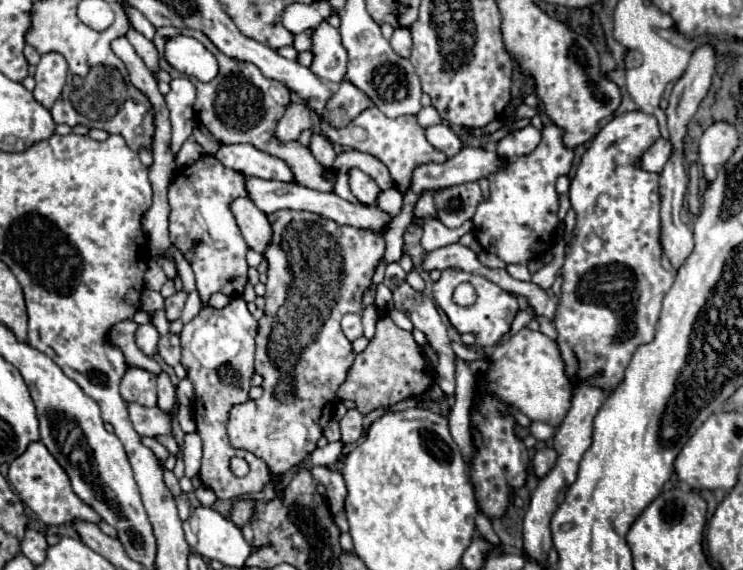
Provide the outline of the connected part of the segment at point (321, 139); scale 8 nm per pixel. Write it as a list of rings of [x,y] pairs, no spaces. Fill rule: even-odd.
[[[313,134],[309,148],[311,148],[313,156],[315,156],[323,166],[327,166],[327,168],[333,166],[337,154],[335,154],[335,150],[333,150],[333,144],[331,144],[323,134]]]

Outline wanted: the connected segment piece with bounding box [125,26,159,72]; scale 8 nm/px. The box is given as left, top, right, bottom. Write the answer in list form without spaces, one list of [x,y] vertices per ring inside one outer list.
[[[129,26],[129,32],[125,34],[127,40],[133,44],[135,52],[141,56],[141,60],[145,62],[145,66],[151,70],[151,72],[159,72],[159,54],[157,54],[157,48],[151,40],[147,40],[143,34],[139,34],[133,26]]]

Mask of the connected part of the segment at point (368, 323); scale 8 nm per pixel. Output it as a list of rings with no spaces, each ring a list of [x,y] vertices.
[[[369,306],[369,308],[365,308],[363,310],[363,328],[365,328],[365,338],[367,340],[373,340],[373,336],[375,336],[375,322],[377,322],[377,312],[375,312],[375,308],[373,306]]]

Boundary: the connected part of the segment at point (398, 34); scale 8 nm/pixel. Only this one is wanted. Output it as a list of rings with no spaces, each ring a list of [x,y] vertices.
[[[397,28],[391,36],[391,48],[401,56],[409,58],[411,56],[411,32],[407,28]]]

